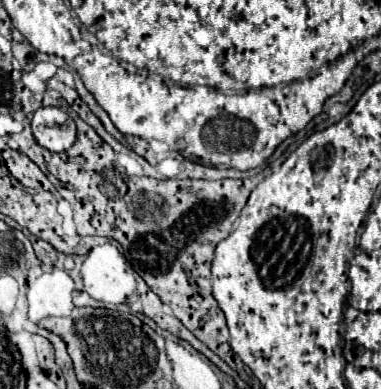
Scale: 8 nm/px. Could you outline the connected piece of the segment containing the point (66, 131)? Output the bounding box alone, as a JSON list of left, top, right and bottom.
[31,108,77,152]

